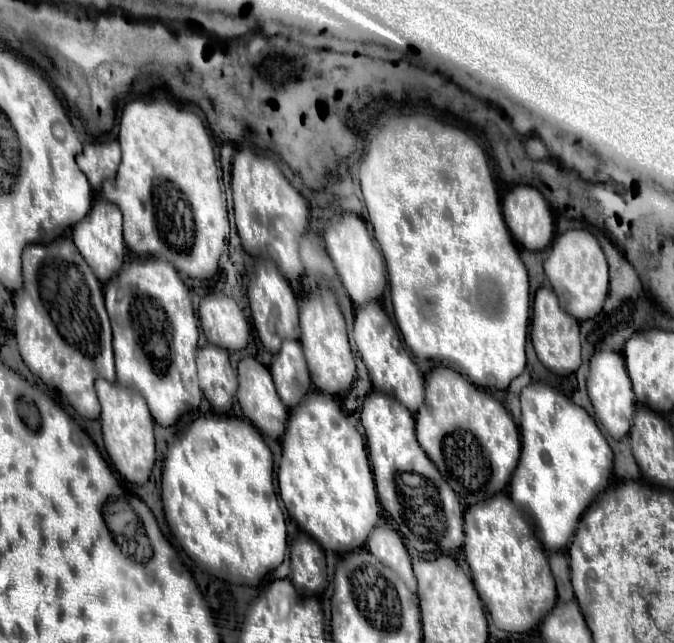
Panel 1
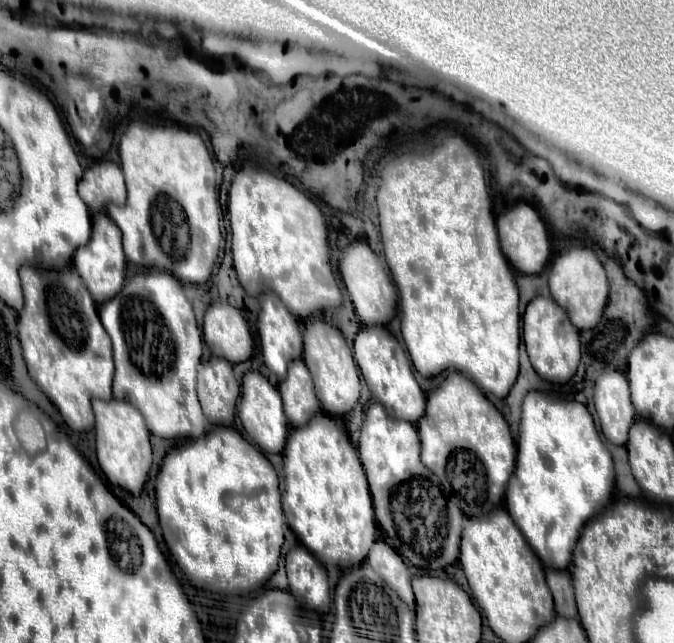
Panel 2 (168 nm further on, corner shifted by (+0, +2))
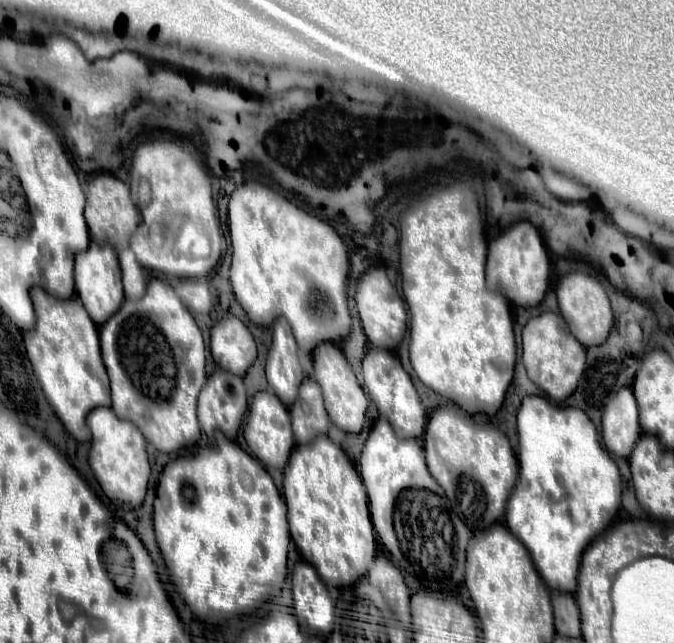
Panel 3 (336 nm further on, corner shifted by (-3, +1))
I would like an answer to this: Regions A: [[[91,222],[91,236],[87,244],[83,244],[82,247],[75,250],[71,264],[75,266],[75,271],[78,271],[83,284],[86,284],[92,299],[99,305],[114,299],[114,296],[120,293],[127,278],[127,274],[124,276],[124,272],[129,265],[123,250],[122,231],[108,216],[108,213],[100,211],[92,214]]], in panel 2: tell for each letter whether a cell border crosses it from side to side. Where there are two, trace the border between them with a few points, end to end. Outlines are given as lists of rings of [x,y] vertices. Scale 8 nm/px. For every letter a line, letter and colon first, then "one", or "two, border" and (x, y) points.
A: one

